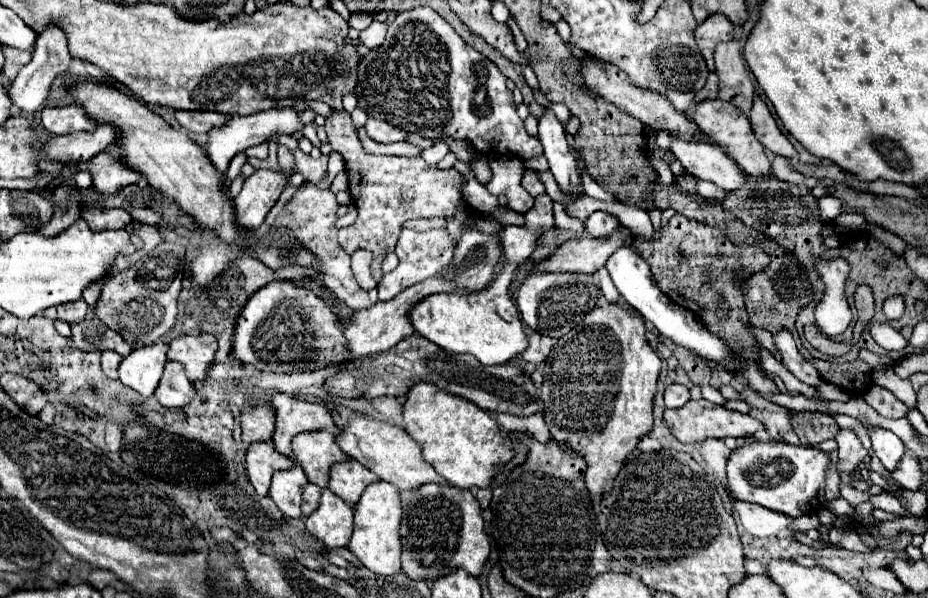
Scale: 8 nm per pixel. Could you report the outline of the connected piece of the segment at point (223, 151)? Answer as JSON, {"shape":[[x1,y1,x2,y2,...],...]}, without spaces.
{"shape":[[268,109,268,111,246,115,246,117,234,115,234,117,230,117,230,121,224,127,216,127,210,131,210,135,208,135,208,153,210,155,208,157,212,159,212,165,224,175,230,159,236,153,242,153,248,147,266,143,276,135,294,135,294,133,302,131,302,127,304,127,304,123,300,121,298,111,294,111,294,109]]}

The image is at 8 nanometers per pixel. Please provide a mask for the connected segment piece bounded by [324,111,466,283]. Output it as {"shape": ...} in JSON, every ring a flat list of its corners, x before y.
{"shape":[[334,111,332,117,326,119,324,123,326,135,328,135,328,143,332,145,332,149,336,153,342,155,344,165,346,165,346,173,348,173,348,181,350,181,350,195,352,201,358,209,358,219,354,221,354,225,350,227,342,227,338,229,338,241,342,245,342,249,352,255,356,249,368,249,374,253,372,259,372,277,376,283,380,283,382,279,382,261,388,253,394,251,396,241,400,237,400,231,404,227,404,223,408,219,418,219,418,217,442,217,442,219,452,219,454,215,458,215,464,207,466,201,462,197,462,179,460,173,456,169,440,169,438,165,428,165,422,157,376,157,376,155,368,155,358,139,358,133,352,125,350,113,348,111]]}

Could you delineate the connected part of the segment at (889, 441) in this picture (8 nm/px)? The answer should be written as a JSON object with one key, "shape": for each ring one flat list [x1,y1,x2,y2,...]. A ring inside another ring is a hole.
{"shape":[[866,427,866,429,870,433,872,449,874,449,876,457,882,461,882,465,886,467,888,473,894,473,898,469,900,459,906,453,904,443,892,431,886,431,880,427]]}

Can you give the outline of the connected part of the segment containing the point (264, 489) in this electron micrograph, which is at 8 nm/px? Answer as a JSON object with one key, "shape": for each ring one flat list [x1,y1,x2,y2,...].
{"shape":[[254,443,246,455,248,479,258,495,268,495,270,479,276,471,292,469,294,461,274,449,272,443]]}

